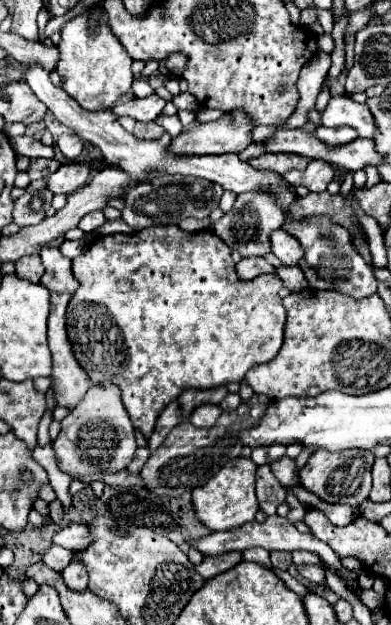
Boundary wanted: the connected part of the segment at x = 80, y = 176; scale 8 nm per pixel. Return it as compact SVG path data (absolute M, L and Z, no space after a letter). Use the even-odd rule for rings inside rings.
M63 163L51 177L47 177L47 189L57 195L57 193L73 193L77 191L89 177L91 177L91 167L87 163Z

